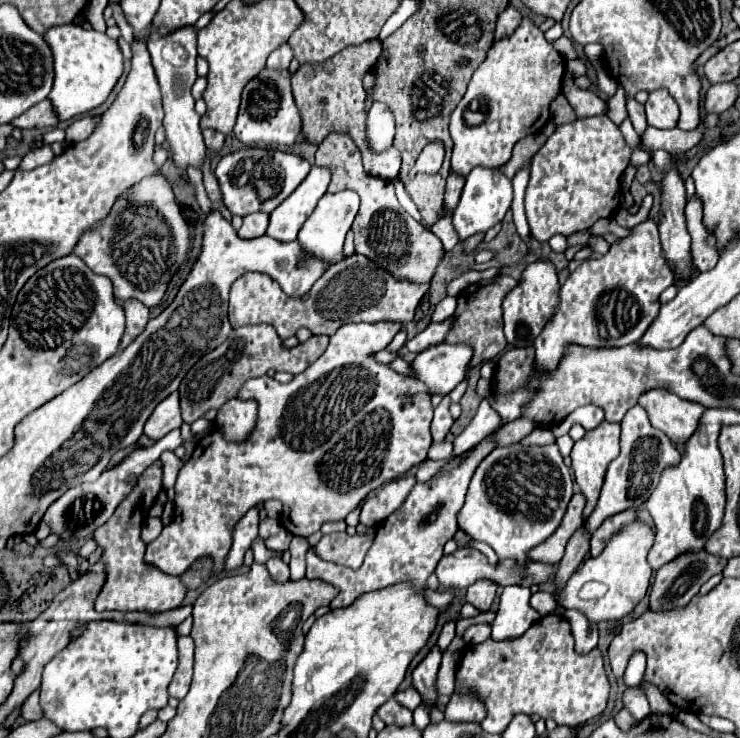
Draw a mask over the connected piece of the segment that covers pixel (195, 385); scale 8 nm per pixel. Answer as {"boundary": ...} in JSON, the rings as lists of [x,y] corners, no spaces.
{"boundary":[[[259,324],[259,326],[243,326],[235,328],[231,332],[233,340],[229,338],[225,344],[203,356],[187,374],[185,380],[179,386],[181,394],[181,414],[187,424],[195,422],[201,418],[207,410],[211,408],[221,408],[229,398],[237,396],[241,390],[243,382],[249,378],[265,376],[267,370],[275,372],[289,372],[289,374],[299,374],[303,372],[313,360],[317,360],[327,344],[329,336],[311,336],[307,342],[297,344],[295,348],[285,348],[283,340],[277,336],[275,328],[269,324]]]}

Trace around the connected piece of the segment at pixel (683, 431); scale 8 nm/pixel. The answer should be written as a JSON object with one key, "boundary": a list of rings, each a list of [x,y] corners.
{"boundary":[[[653,388],[637,398],[637,404],[647,410],[651,424],[663,430],[675,444],[687,440],[701,418],[703,406],[691,400],[683,400],[663,388]]]}

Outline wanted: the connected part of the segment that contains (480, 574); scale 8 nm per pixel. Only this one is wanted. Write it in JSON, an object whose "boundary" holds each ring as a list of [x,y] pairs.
{"boundary":[[[457,548],[453,554],[445,554],[441,558],[435,574],[439,578],[441,588],[461,590],[481,578],[489,578],[489,580],[497,582],[499,586],[513,584],[513,580],[519,580],[519,578],[515,572],[509,572],[509,568],[513,568],[513,560],[509,560],[509,564],[499,562],[499,566],[493,568],[487,562],[487,556],[481,554],[479,550]]]}

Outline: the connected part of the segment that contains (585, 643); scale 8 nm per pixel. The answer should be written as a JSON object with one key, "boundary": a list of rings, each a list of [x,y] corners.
{"boundary":[[[567,610],[565,618],[569,620],[575,636],[575,652],[577,654],[589,654],[598,644],[598,626],[589,626],[587,618],[579,610]]]}

